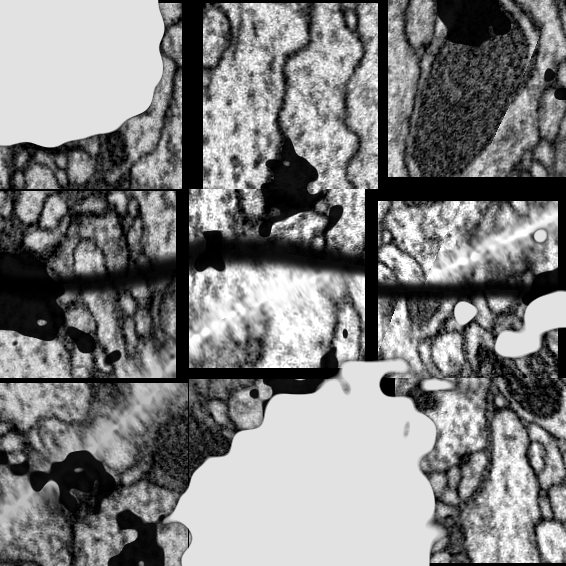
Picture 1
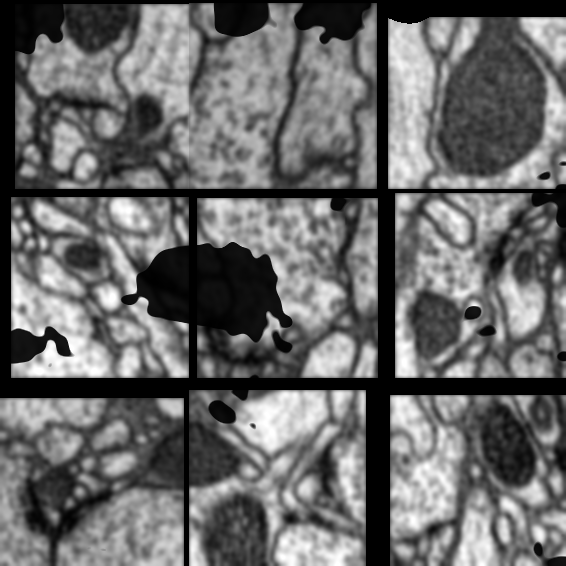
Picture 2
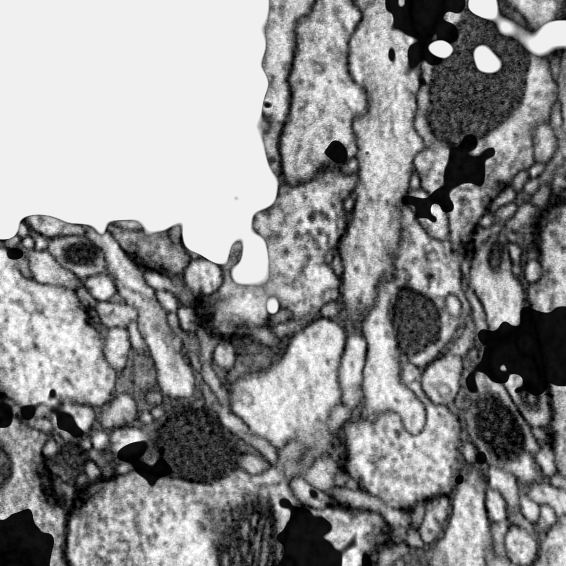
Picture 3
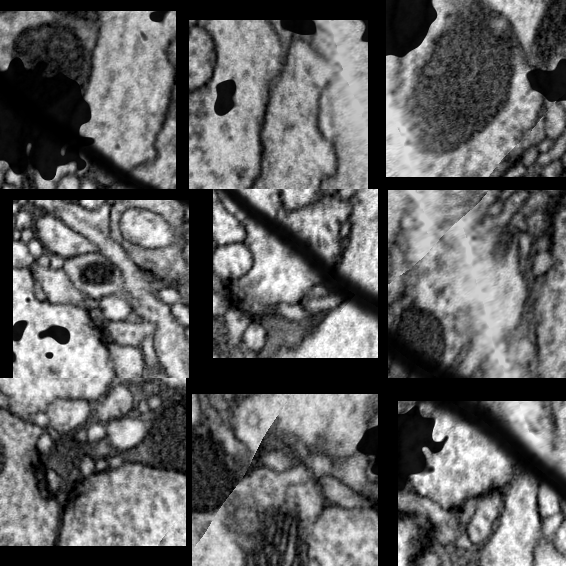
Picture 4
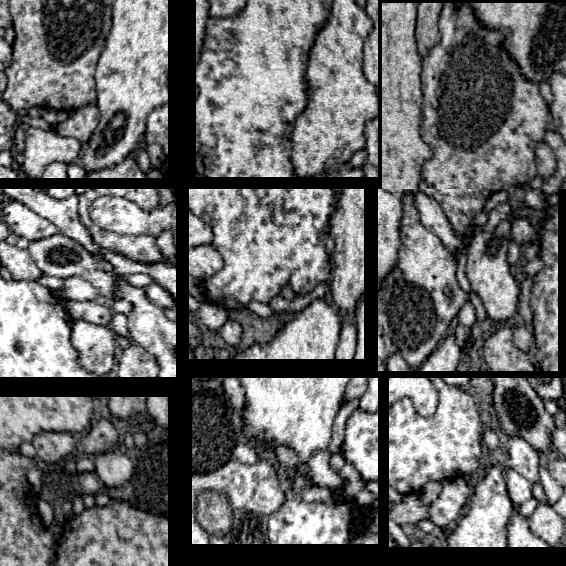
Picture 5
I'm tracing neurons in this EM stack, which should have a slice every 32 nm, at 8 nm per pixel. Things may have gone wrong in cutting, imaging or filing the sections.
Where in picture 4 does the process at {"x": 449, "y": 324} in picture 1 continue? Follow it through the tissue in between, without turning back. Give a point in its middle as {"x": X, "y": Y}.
{"x": 475, "y": 355}

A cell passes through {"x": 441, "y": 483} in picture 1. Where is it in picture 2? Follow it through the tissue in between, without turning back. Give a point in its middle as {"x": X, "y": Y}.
{"x": 405, "y": 551}

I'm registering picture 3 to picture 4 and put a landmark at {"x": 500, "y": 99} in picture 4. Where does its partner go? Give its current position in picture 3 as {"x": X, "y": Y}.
{"x": 515, "y": 94}

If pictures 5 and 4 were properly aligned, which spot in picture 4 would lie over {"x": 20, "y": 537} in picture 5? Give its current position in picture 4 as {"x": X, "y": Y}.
{"x": 26, "y": 505}

